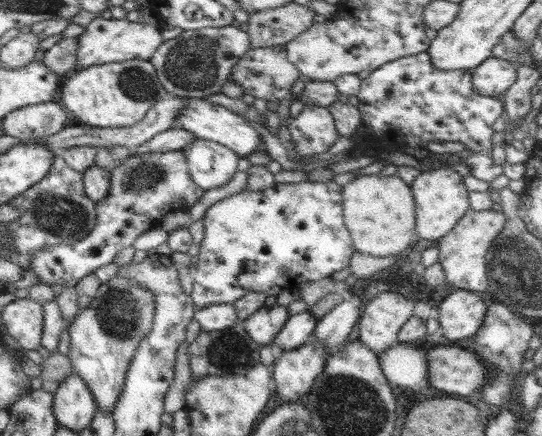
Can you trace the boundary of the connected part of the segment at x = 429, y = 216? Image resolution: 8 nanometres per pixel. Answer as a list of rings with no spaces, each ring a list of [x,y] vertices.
[[[450,167],[425,169],[409,186],[416,204],[417,239],[438,240],[444,237],[471,208],[463,176]]]

